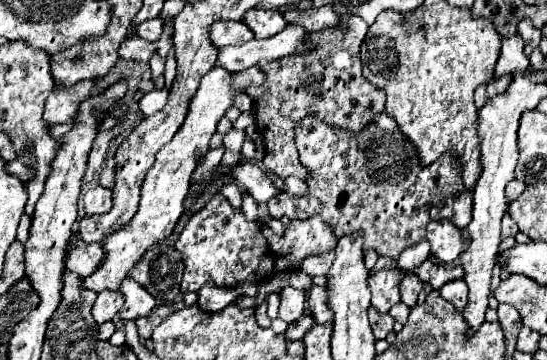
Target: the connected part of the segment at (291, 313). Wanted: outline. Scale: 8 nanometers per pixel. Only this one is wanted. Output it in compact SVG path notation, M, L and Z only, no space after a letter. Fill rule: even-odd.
M285 287L281 293L281 305L279 305L279 319L293 323L297 317L305 313L305 291Z

